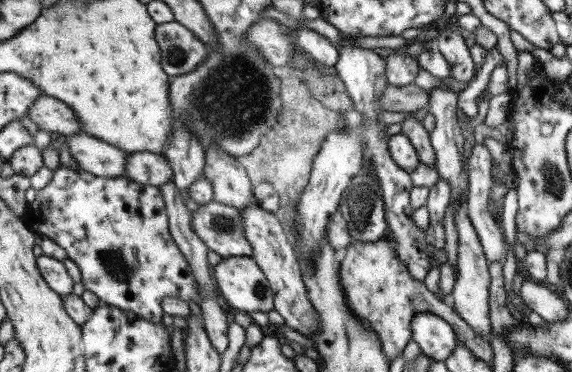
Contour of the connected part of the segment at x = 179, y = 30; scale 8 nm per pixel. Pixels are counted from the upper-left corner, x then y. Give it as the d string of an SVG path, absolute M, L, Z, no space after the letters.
M176 20L157 24L163 50L162 64L172 77L194 72L209 57L209 48L189 28Z

